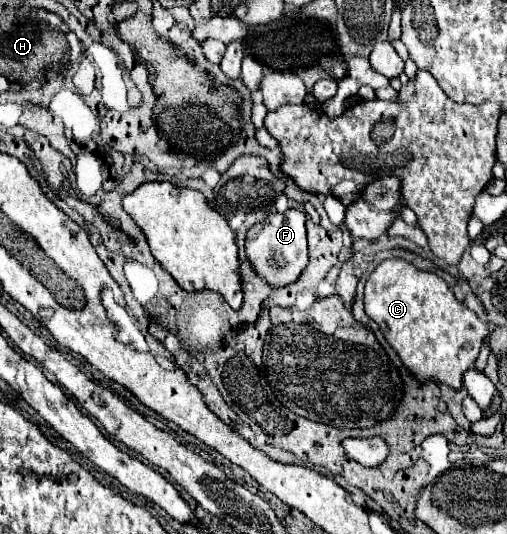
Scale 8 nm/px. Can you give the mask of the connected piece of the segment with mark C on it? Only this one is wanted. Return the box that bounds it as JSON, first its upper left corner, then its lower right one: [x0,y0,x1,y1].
[364,259,488,389]

